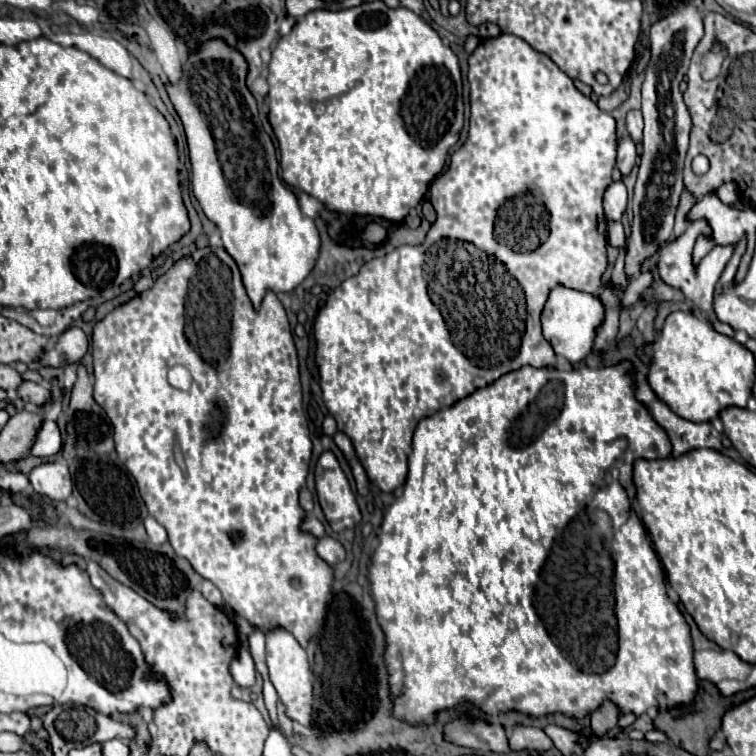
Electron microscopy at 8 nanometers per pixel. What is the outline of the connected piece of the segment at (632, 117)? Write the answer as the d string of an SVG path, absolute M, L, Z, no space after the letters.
M629 110L627 112L627 130L629 130L629 136L635 142L641 140L641 132L643 132L643 116L641 116L641 110Z

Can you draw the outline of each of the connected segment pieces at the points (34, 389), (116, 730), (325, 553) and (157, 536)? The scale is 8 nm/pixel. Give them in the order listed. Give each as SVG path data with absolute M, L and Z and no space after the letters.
M23 382L17 390L19 398L25 402L25 404L31 404L31 406L45 406L53 396L51 396L51 390L47 386L41 386L41 384L33 384L33 382Z
M95 714L95 734L91 736L91 742L107 742L113 738L121 738L121 740L133 740L137 736L137 730L121 720L113 720L109 716L103 714Z
M329 536L319 538L319 542L317 542L317 554L319 554L325 562L329 562L331 566L343 562L345 556L347 556L347 554L345 554L345 548L341 546L341 542L337 542L337 540L329 538Z
M147 516L147 518L144 519L143 524L150 542L153 544L163 544L163 542L167 540L165 528L163 528L153 516Z

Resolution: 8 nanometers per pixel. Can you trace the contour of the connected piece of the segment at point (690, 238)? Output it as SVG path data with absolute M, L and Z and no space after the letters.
M697 220L697 222L689 224L687 230L685 230L685 234L683 234L681 238L677 238L677 240L673 240L673 242L667 242L665 248L661 248L661 252L657 252L657 270L659 270L659 276L661 276L663 282L671 284L673 288L679 288L687 298L693 300L693 304L695 304L699 310L703 310L703 312L709 314L709 320L711 320L711 324L715 326L715 330L717 330L719 334L729 336L729 338L735 338L735 332L733 332L727 324L721 324L721 322L715 318L715 312L713 312L713 290L715 290L717 280L719 280L721 274L723 274L725 264L729 262L729 258L731 258L731 254L733 254L733 248L731 248L731 246L717 246L717 248L713 248L713 250L701 260L701 264L697 266L697 272L695 272L695 268L693 268L693 260L691 260L693 244L695 244L695 240L697 240L699 234L707 234L707 232L709 232L709 228L707 228L707 224L705 224L703 220Z

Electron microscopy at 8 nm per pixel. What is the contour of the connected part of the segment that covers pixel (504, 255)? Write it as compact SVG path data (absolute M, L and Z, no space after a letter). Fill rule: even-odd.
M503 34L503 36L497 36L497 38L485 38L485 40L479 42L479 46L469 56L469 84L471 84L469 138L461 146L461 150L457 150L451 156L451 164L449 164L447 172L443 172L429 188L431 204L433 204L433 208L437 212L437 220L433 222L431 230L427 232L425 242L421 244L425 248L425 262L417 262L417 256L413 256L417 252L413 248L407 248L407 246L399 246L399 248L395 248L393 252L389 252L389 254L385 254L381 258L373 258L373 260L365 262L357 276L347 278L341 286L337 286L333 290L333 294L327 298L323 310L319 310L319 314L315 318L315 362L317 362L319 374L321 374L323 402L325 402L327 410L329 410L329 414L335 418L337 428L341 432L345 432L349 436L349 440L353 442L355 454L357 454L359 462L363 464L369 480L375 482L383 492L393 492L395 488L403 486L403 482L407 478L407 456L411 452L411 436L413 436L413 430L415 430L415 426L417 426L417 422L421 418L433 414L439 408L455 404L457 400L465 398L473 390L495 382L499 376L503 376L503 374L507 374L511 370L517 370L517 368L523 368L523 366L535 366L535 368L553 366L555 364L555 352L553 352L551 344L543 338L541 322L539 322L541 310L543 310L551 290L557 288L557 286L565 286L565 288L571 288L571 290L595 294L601 288L601 274L607 268L607 232L605 232L607 224L605 224L601 198L603 198L603 190L611 184L611 170L615 168L617 136L615 136L613 116L609 112L603 112L591 98L583 96L575 88L573 80L569 76L565 76L565 72L561 72L553 64L553 60L549 56L533 50L521 38L511 36L511 34ZM483 268L489 268L487 280L493 282L493 286L495 286L495 280L501 280L499 290L487 292L485 286L481 286L479 292L477 292L477 272L483 270ZM451 274L455 274L457 294L451 296L451 290L447 288L447 296L445 296L443 284L447 286L451 282Z

